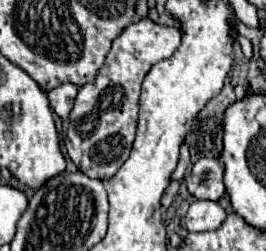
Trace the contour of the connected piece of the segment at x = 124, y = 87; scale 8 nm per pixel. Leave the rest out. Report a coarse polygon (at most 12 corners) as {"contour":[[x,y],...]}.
{"contour":[[149,17],[79,87],[65,147],[91,179],[129,157],[149,69],[181,43]]}

